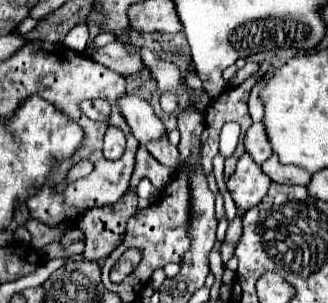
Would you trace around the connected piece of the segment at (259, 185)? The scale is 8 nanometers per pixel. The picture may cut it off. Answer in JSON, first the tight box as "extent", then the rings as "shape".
{"extent":[228,153,272,213],"shape":[[[248,153],[240,157],[236,173],[228,179],[228,191],[242,213],[258,205],[268,193],[270,185],[272,179],[262,171],[258,163],[254,163],[254,159]]]}

